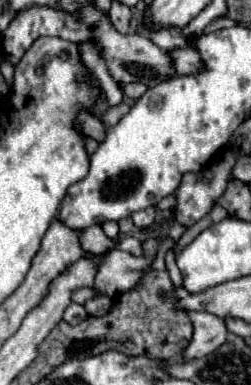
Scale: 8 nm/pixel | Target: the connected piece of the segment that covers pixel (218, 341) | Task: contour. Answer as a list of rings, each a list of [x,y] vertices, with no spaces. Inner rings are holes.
[[[189,312],[189,318],[193,322],[193,338],[189,342],[189,346],[183,352],[183,360],[195,360],[195,358],[203,358],[209,352],[217,350],[223,342],[225,342],[225,322],[209,312]]]

